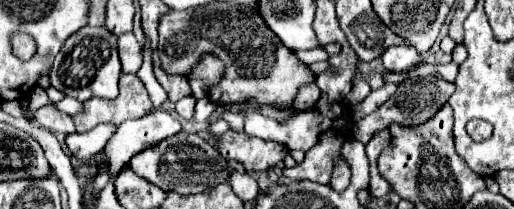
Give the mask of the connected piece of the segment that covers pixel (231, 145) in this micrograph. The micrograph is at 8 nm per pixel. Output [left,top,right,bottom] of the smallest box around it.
[220,130,288,174]

